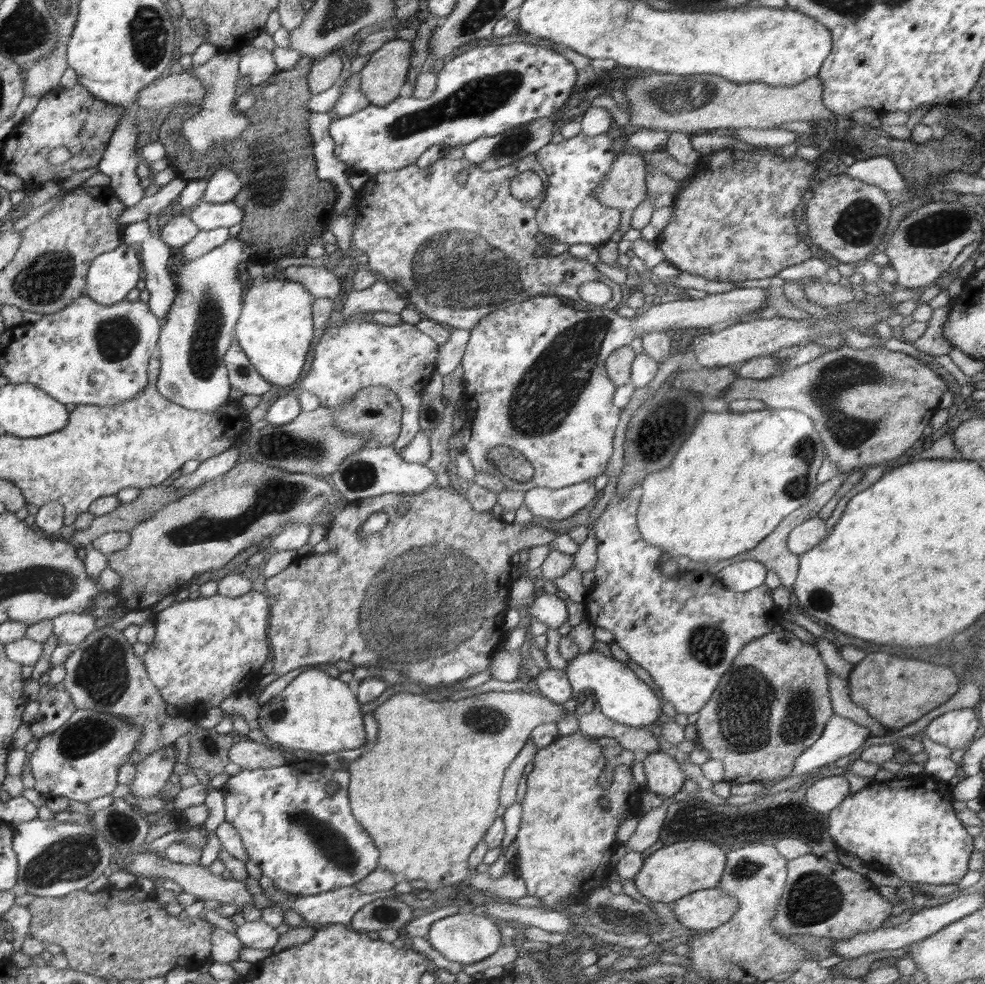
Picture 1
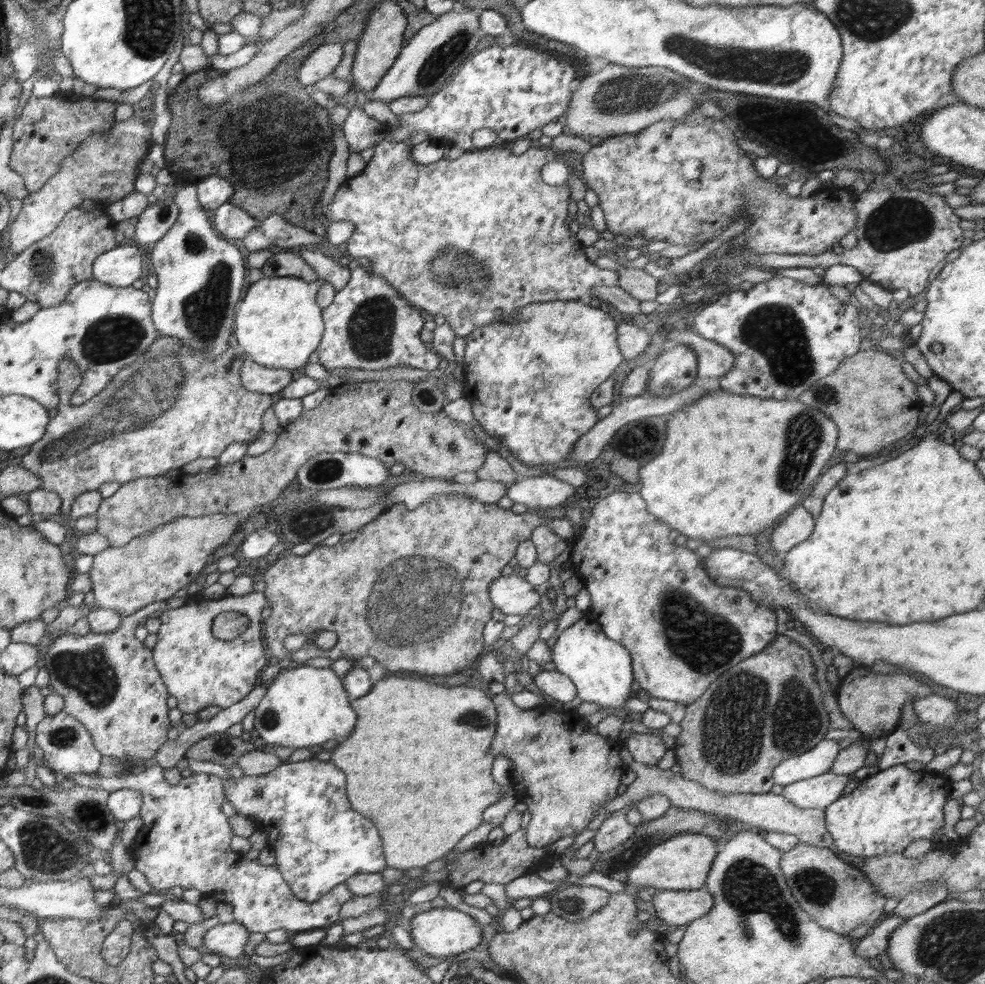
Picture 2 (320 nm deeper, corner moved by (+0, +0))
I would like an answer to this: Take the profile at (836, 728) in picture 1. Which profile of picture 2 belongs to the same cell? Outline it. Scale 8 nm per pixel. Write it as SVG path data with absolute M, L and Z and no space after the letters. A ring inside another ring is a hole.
M823 739L805 754L786 758L776 765L772 779L775 785L786 787L794 782L825 774L831 770L841 750L838 741Z

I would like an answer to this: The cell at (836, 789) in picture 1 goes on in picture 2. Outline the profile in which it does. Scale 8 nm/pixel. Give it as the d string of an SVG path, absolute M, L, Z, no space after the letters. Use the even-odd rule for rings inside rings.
M825 774L800 780L783 788L781 796L803 809L822 809L846 794L850 784L850 775Z

